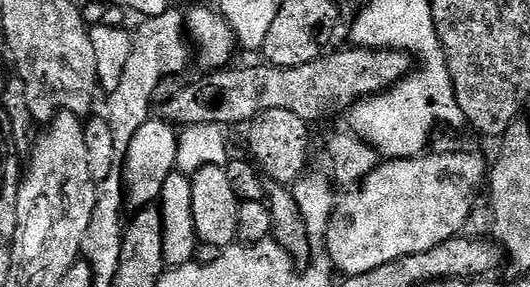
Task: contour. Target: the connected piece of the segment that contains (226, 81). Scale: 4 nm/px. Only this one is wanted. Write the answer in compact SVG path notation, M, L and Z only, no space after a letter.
M347 48L321 55L316 61L302 63L302 67L259 63L248 65L245 69L225 67L205 72L205 77L189 85L188 82L181 84L177 94L162 105L163 120L177 127L202 124L230 127L255 122L262 111L294 111L298 119L315 123L335 113L343 114L365 97L385 93L413 72L413 58L399 49Z

